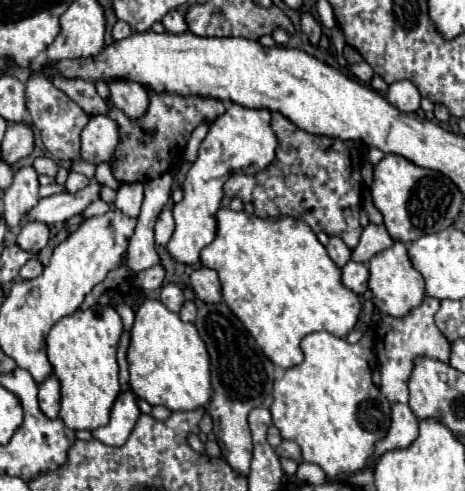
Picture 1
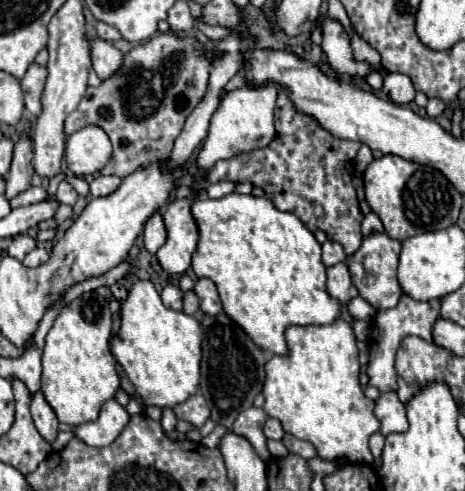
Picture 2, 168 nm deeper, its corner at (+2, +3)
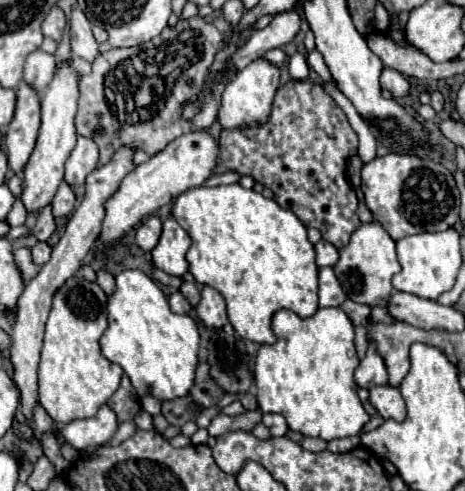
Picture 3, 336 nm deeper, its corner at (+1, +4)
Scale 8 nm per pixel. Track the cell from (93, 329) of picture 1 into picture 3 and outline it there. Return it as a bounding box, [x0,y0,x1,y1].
[38,275,122,425]

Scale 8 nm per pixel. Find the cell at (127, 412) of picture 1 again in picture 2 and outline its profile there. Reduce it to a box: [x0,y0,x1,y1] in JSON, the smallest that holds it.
[73,398,129,448]

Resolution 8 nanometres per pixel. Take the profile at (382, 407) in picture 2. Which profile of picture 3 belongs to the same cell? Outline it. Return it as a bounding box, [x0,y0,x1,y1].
[370,385,406,423]

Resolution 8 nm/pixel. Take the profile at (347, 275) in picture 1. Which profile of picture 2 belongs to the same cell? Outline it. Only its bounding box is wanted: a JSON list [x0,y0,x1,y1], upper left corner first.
[327,264,357,304]

